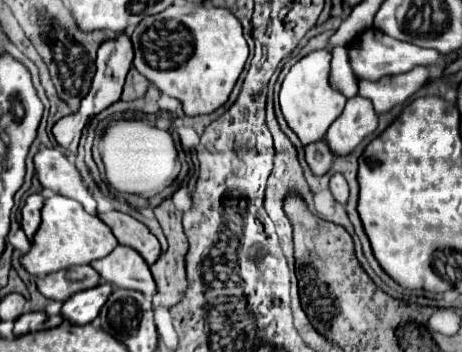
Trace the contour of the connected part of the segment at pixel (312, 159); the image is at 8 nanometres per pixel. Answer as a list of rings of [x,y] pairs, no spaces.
[[[321,139],[319,143],[305,147],[305,159],[315,175],[323,175],[333,163],[333,153],[329,153],[329,145],[325,145],[325,139]]]

